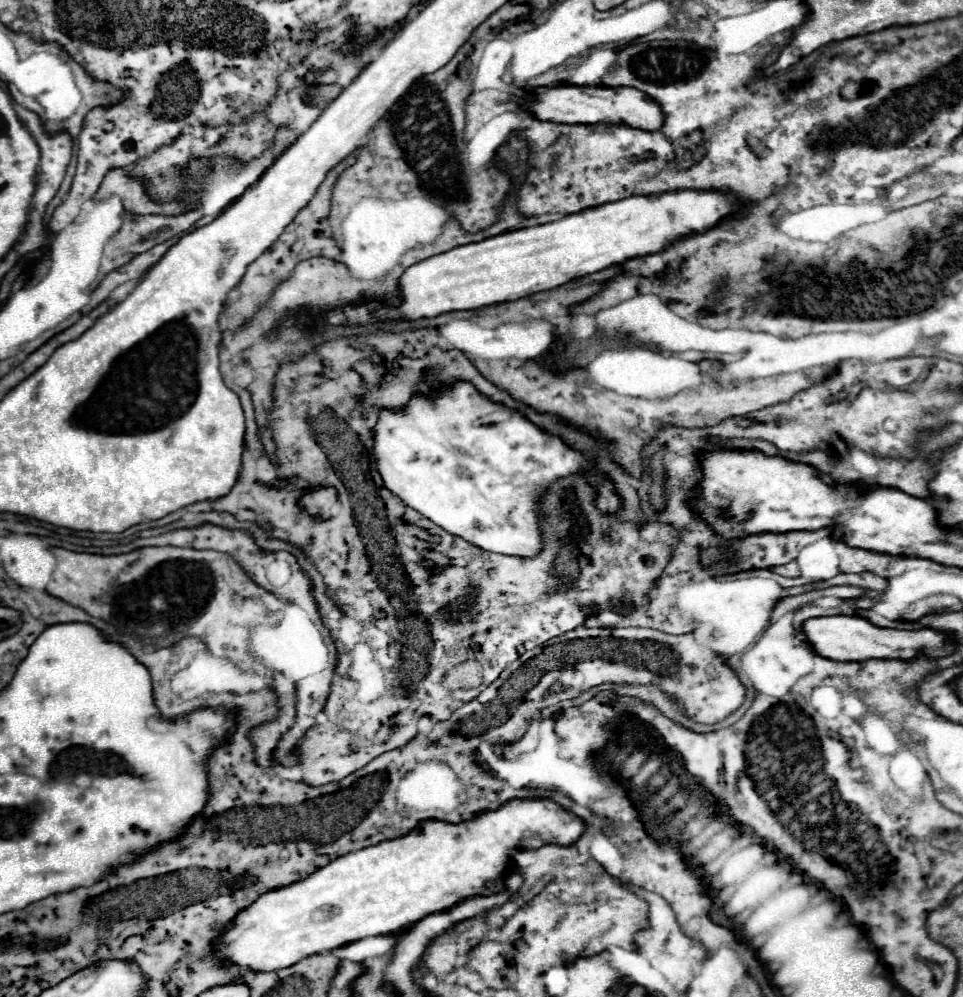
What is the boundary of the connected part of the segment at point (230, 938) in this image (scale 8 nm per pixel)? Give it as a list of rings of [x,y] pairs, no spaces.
[[[512,800],[508,808],[488,812],[488,816],[476,816],[476,820],[470,820],[468,824],[426,820],[408,836],[350,852],[316,868],[294,884],[260,894],[258,900],[242,908],[232,924],[216,936],[212,942],[212,956],[226,966],[236,964],[250,968],[252,972],[268,972],[294,966],[306,956],[334,950],[368,936],[398,934],[398,930],[412,926],[428,914],[442,912],[468,896],[498,892],[508,874],[508,858],[514,848],[540,848],[540,844],[568,846],[574,844],[582,832],[584,824],[580,824],[580,818],[550,800]]]

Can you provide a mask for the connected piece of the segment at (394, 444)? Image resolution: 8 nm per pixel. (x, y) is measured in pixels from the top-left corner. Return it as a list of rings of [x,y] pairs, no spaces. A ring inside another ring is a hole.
[[[456,384],[452,396],[436,396],[436,400],[420,400],[420,396],[416,396],[416,400],[408,402],[404,412],[382,410],[374,428],[374,456],[384,486],[390,492],[446,532],[452,532],[488,552],[510,556],[534,556],[540,552],[542,540],[536,506],[540,492],[544,492],[554,478],[584,470],[598,492],[598,508],[602,512],[616,512],[622,504],[614,486],[604,480],[604,476],[580,452],[568,448],[560,438],[544,434],[522,414],[500,408],[500,404],[488,404],[484,396],[476,396],[472,384]],[[484,414],[494,414],[496,422],[480,420]]]

